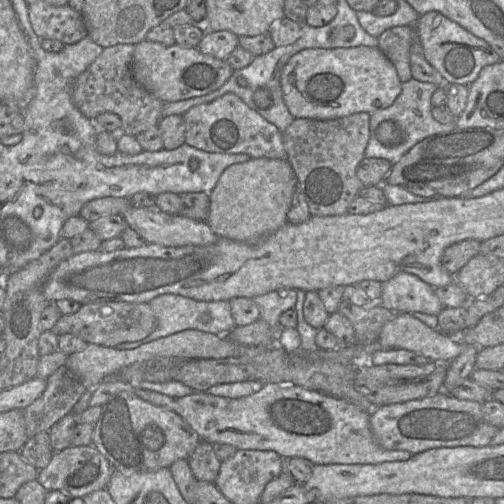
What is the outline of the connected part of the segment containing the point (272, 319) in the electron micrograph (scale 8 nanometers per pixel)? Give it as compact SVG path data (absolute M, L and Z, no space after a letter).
M295 289L275 290L264 295L252 298L260 310L260 319L264 320L276 333L276 343L282 329L279 322L281 314L287 310L294 309L297 301Z

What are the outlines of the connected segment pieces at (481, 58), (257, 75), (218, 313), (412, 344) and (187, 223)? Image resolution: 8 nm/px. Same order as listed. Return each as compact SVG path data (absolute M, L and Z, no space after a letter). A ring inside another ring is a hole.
M429 11L420 15L415 29L426 60L442 74L445 82L470 85L483 67L500 61L499 55L486 41L440 12Z
M288 46L275 47L266 54L255 56L253 61L246 67L234 70L231 77L219 89L203 96L197 96L176 102L165 103L162 109L163 118L178 114L182 115L190 108L211 102L226 93L236 94L251 109L258 112L268 122L274 124L280 132L283 132L292 124L290 116L284 109L284 99L280 84L282 70L289 59L294 56L288 51Z
M163 294L149 302L155 314L158 325L156 329L146 338L140 341L121 343L115 348L118 350L131 350L143 344L152 342L184 330L198 330L217 336L226 336L235 327L235 322L231 315L229 301L197 301L175 294Z
M400 313L387 322L383 326L377 342L381 349L406 349L439 364L448 364L458 357L465 348L464 342L460 341L456 335L447 335L438 329L431 329L409 313Z
M131 207L122 214L129 228L147 243L166 247L208 246L219 239L206 222L170 215L159 209Z

